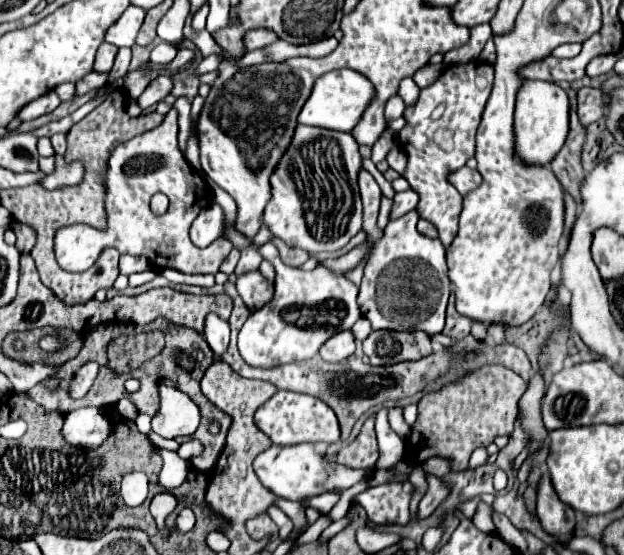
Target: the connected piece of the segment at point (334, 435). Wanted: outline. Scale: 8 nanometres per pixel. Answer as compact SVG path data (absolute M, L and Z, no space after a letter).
M278 390L266 404L258 408L254 418L260 430L266 432L270 440L280 446L292 446L302 442L326 442L326 444L340 442L340 424L336 414L326 402L308 394Z

